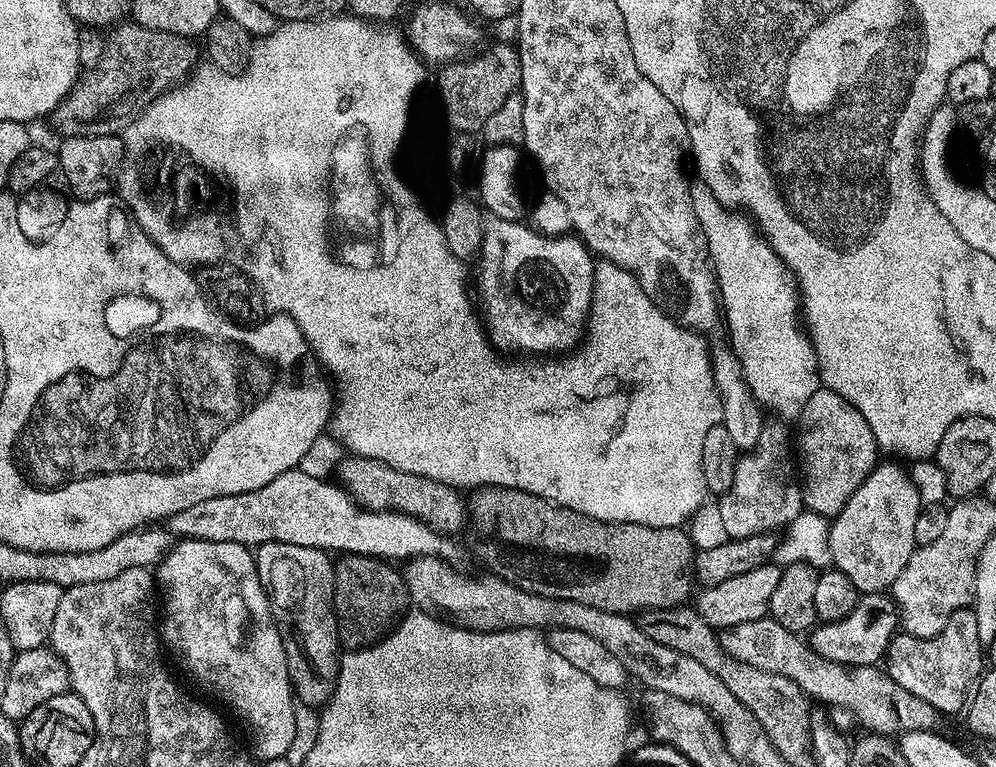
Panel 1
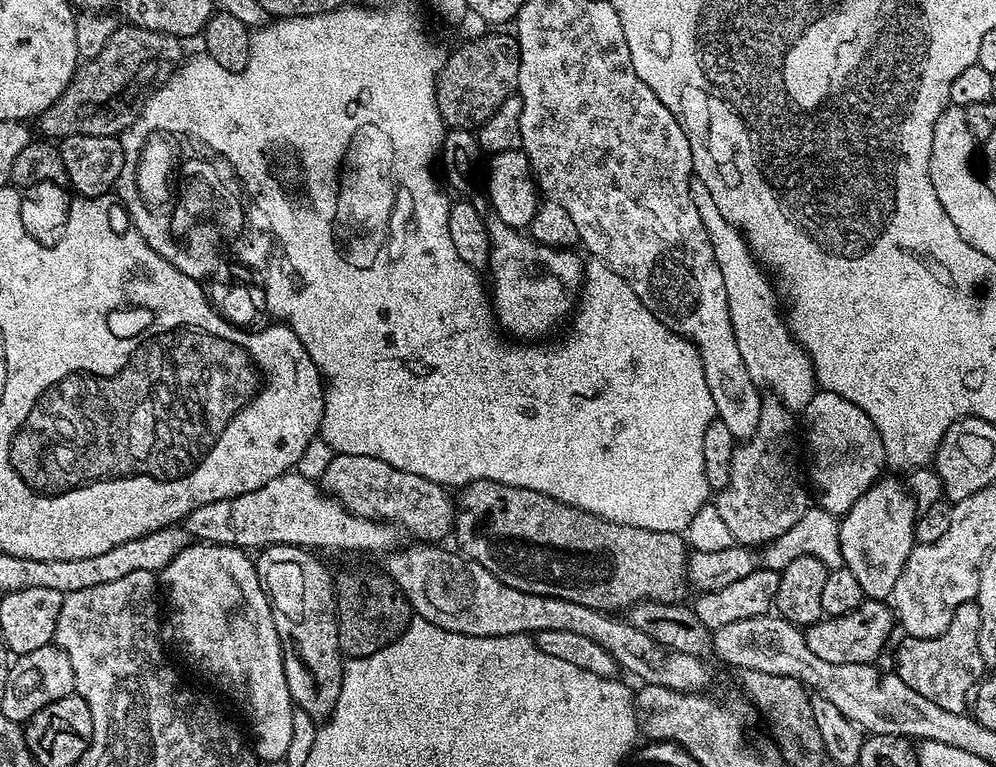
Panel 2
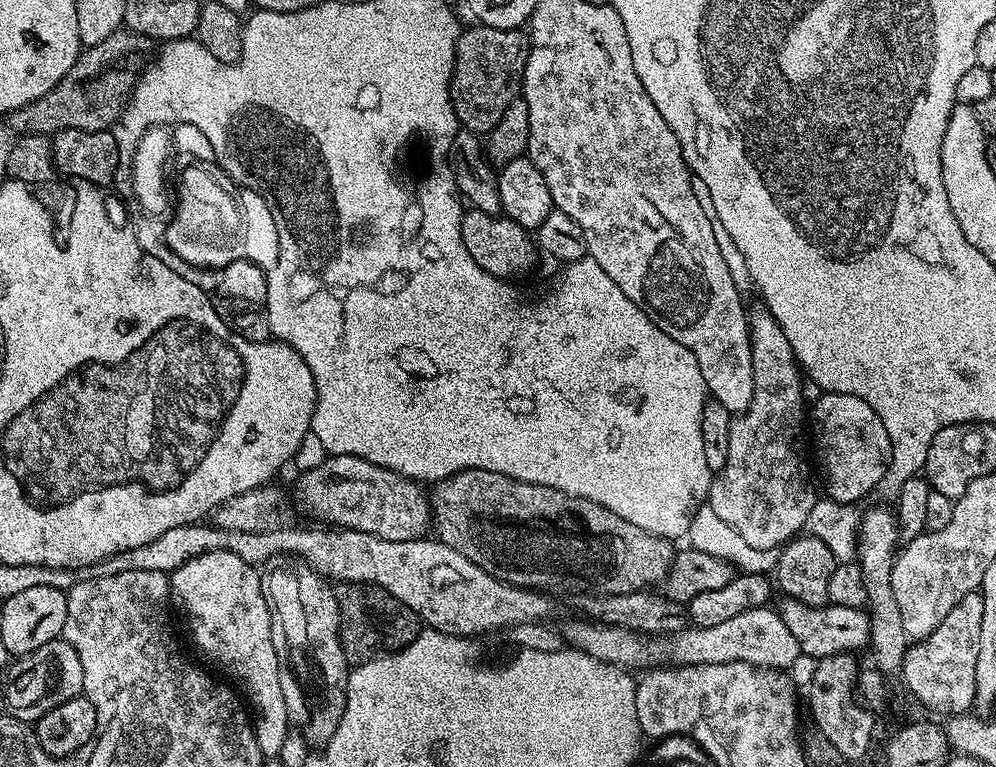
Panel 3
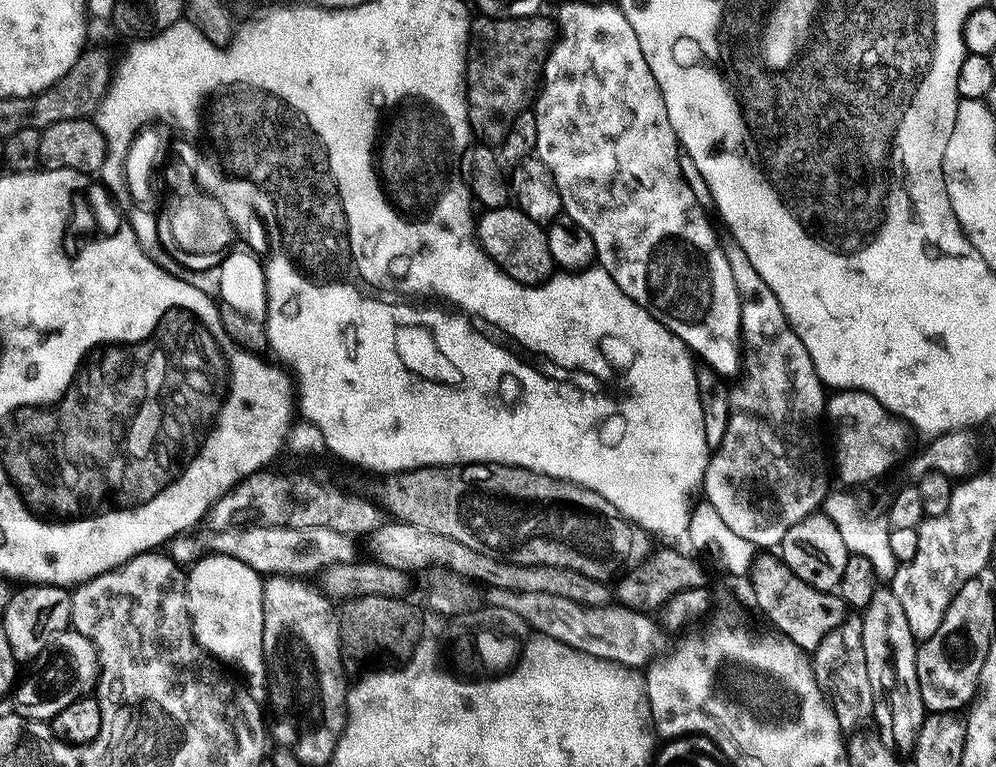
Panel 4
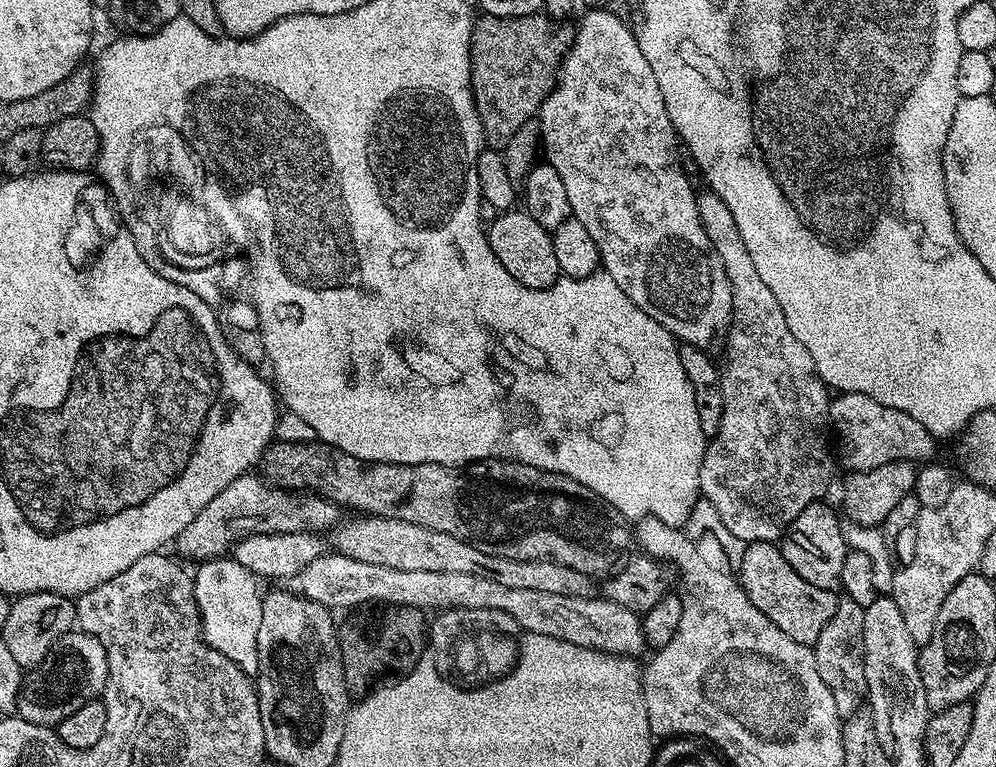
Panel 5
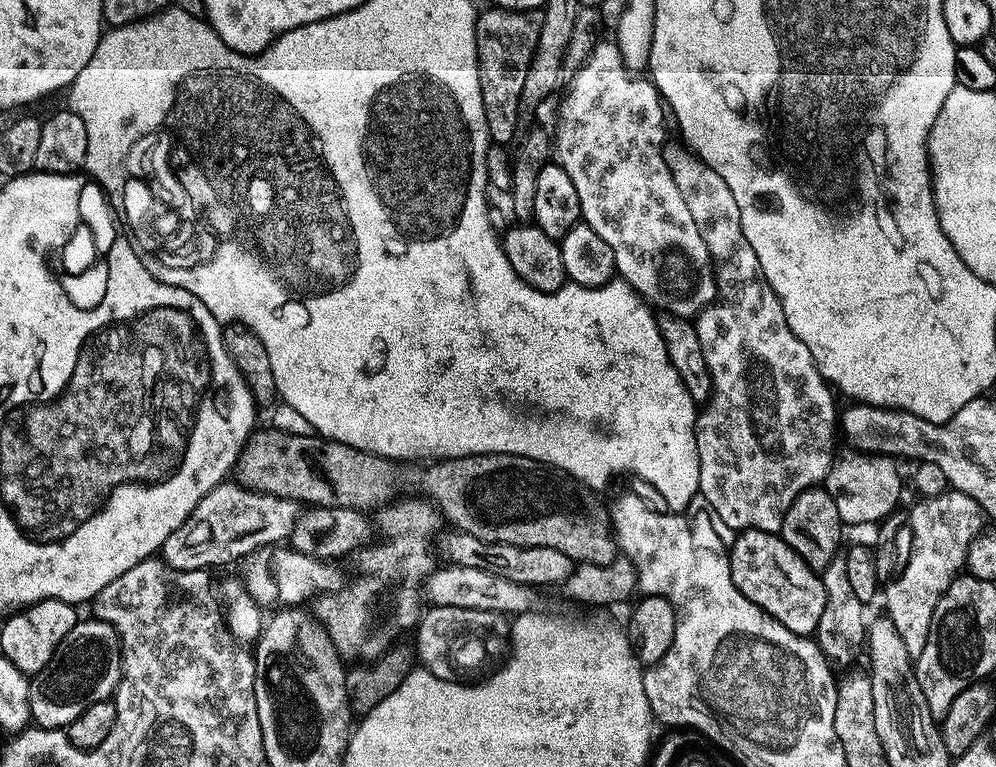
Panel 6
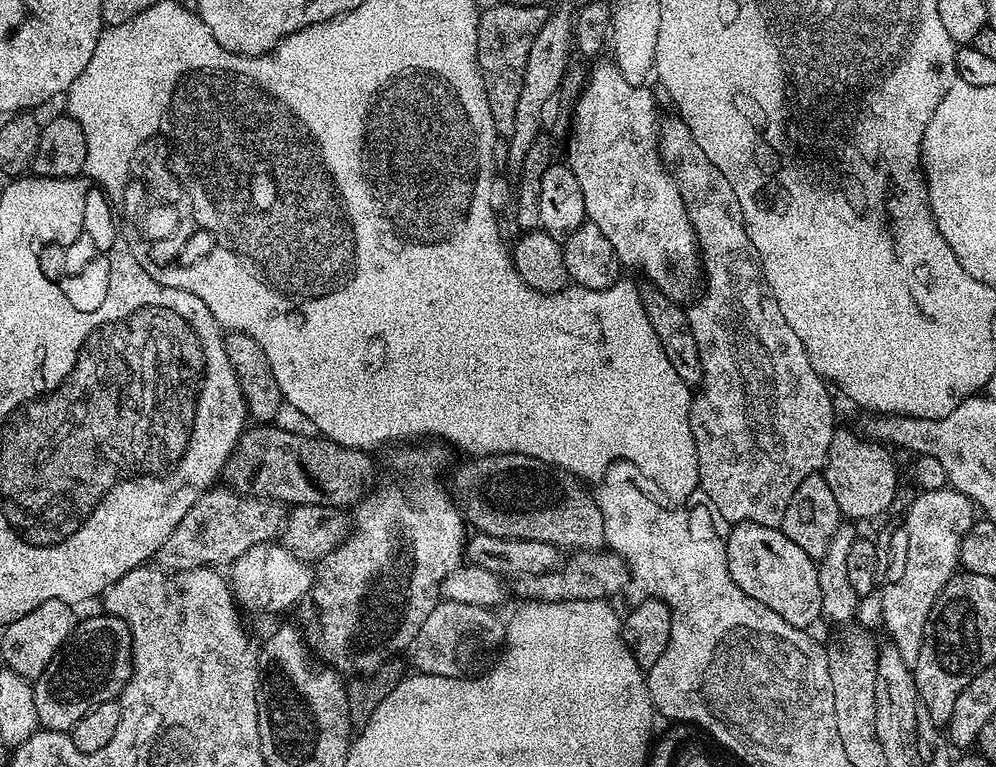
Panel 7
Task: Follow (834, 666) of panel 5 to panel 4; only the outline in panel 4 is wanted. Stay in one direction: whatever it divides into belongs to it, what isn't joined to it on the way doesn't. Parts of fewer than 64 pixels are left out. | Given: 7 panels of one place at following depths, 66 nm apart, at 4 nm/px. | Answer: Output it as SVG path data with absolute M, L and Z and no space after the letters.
M849 615L811 653L812 673L820 691L831 705L841 733L852 734L864 723L872 720L874 694L870 690L870 677L866 675L866 653L862 647L862 622L860 616Z

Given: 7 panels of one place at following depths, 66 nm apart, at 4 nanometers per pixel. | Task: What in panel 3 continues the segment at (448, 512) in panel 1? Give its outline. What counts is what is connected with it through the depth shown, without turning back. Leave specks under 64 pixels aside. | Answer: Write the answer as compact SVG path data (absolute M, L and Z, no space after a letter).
M330 454L324 459L322 466L303 473L299 479L301 506L325 525L335 526L340 530L352 528L355 532L381 536L383 540L418 540L427 537L433 527L432 502L423 483L374 462L366 462L366 458L361 456Z

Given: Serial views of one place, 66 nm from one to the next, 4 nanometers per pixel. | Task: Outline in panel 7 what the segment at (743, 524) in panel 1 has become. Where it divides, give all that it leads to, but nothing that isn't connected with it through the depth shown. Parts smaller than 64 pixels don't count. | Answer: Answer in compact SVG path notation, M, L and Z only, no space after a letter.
M679 118L659 121L658 147L660 160L668 169L668 175L671 176L672 181L675 182L678 194L686 208L686 214L692 223L692 229L696 235L698 256L702 261L702 295L687 309L688 325L690 330L694 330L694 342L698 344L698 354L704 375L702 385L704 396L697 395L688 410L690 426L694 434L694 446L698 454L699 487L709 496L710 502L721 511L722 517L728 520L729 525L754 522L755 524L765 524L771 528L780 528L784 523L786 506L790 502L794 490L798 490L798 486L806 477L819 473L825 467L834 431L832 400L828 397L829 385L812 369L812 363L798 338L798 334L794 334L794 330L790 330L790 322L786 322L778 302L772 297L772 291L768 288L768 280L764 276L764 267L760 264L760 256L750 242L750 234L744 221L742 206L738 202L738 194L734 194L734 186L730 186L730 182L726 182L726 174L722 174L722 170L718 170L718 166L714 166L714 162L710 162L710 158L706 158L706 154L702 154L698 142L694 142L686 122Z

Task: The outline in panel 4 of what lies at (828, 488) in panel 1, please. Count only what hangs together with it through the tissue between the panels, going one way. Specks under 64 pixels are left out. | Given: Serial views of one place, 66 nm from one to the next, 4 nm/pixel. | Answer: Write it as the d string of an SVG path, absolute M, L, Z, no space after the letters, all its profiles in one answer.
M849 388L833 391L826 400L826 420L832 423L832 456L836 459L834 476L844 484L868 484L886 475L896 464L896 452L904 452L908 448L905 425L891 412L887 412L878 398L865 392Z

